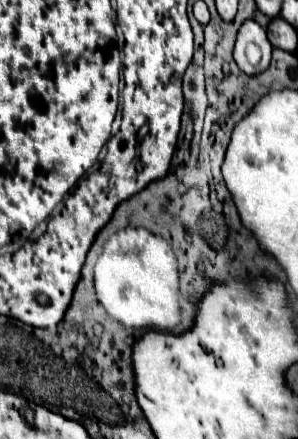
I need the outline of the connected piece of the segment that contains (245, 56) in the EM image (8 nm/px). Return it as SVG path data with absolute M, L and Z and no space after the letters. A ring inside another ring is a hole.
M246 20L238 30L238 40L234 48L234 60L246 74L260 74L268 68L272 54L272 44L266 36L266 30L254 22Z

